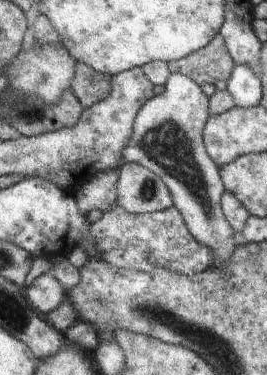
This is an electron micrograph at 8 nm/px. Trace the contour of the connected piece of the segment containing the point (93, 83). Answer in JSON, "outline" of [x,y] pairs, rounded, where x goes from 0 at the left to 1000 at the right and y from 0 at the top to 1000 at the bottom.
{"outline":[[[315,168],[277,173],[277,205],[262,240],[311,288],[333,285],[412,253],[412,211],[401,197],[375,197]]]}

